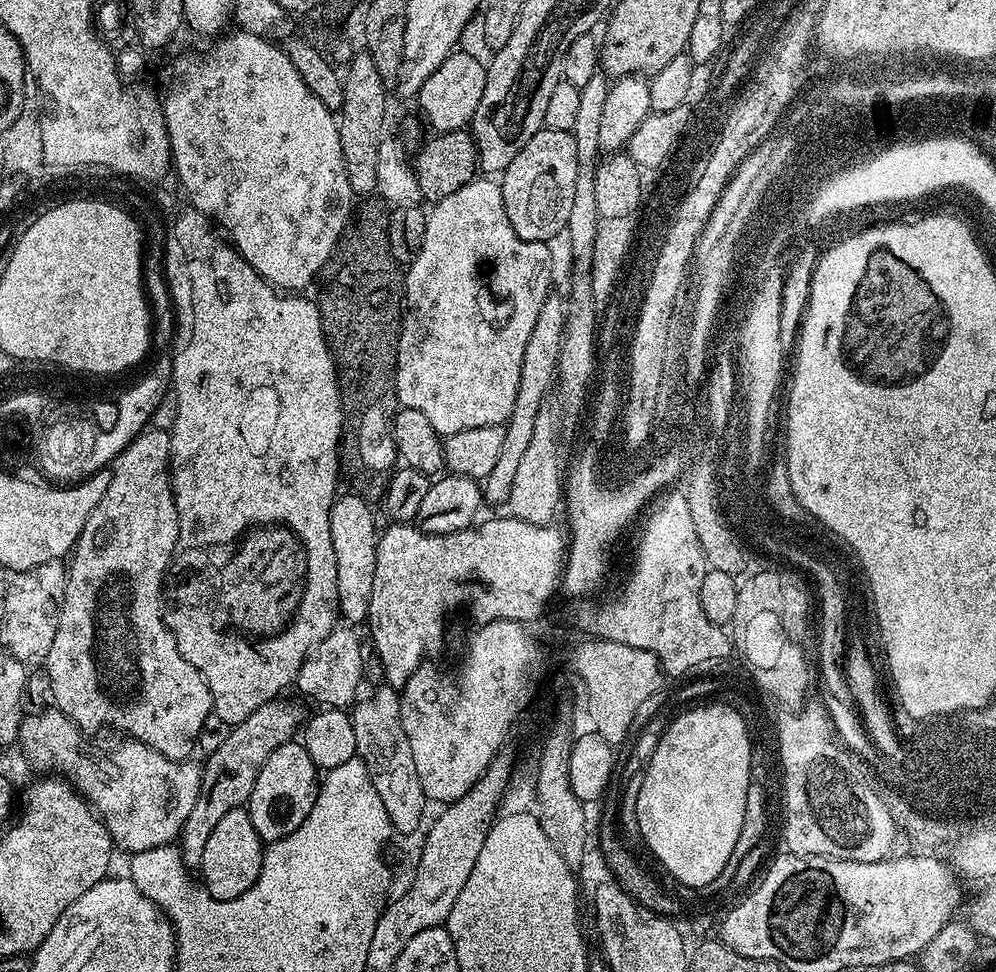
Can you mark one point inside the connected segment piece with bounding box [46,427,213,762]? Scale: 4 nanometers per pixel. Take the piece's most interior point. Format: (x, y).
(114, 663)

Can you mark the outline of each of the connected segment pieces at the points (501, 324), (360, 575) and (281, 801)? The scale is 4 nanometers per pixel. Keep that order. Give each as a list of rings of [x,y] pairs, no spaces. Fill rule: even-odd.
[[[475,178],[454,194],[433,203],[427,213],[425,236],[420,239],[420,247],[415,251],[411,263],[407,265],[402,276],[402,319],[400,321],[400,337],[398,338],[398,354],[396,355],[396,399],[403,407],[418,410],[430,421],[430,426],[440,437],[458,434],[458,430],[474,430],[474,426],[503,425],[510,418],[510,410],[514,410],[515,399],[518,398],[518,384],[522,378],[522,356],[526,354],[526,342],[530,342],[530,334],[534,324],[538,322],[538,312],[542,310],[542,302],[546,302],[552,284],[552,252],[542,240],[523,240],[514,234],[514,226],[510,226],[510,218],[506,218],[506,206],[502,202],[502,190],[499,183],[492,178]]]
[[[355,494],[341,495],[330,512],[330,542],[334,542],[334,558],[338,566],[339,615],[349,625],[363,625],[370,610],[370,593],[374,591],[374,566],[378,558],[378,527],[373,505]]]
[[[289,742],[278,746],[278,750],[266,758],[262,770],[258,770],[254,790],[250,790],[246,805],[250,822],[254,822],[254,830],[261,841],[275,842],[298,830],[314,806],[317,787],[318,769],[310,762],[310,754],[306,754],[303,743]]]

